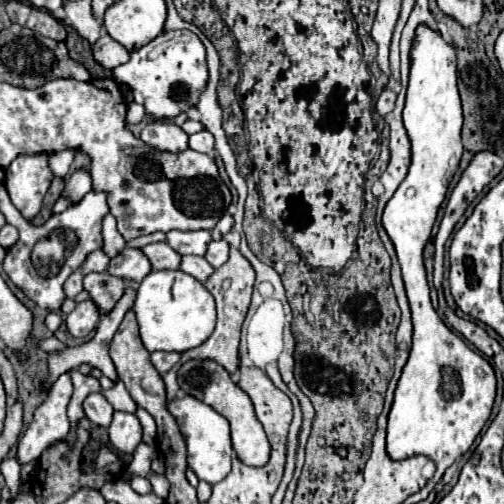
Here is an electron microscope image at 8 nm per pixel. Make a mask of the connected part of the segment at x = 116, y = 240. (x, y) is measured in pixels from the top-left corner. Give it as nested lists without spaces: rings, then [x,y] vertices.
[[[107,214],[107,216],[103,218],[103,252],[105,252],[109,258],[113,258],[113,256],[117,256],[123,248],[125,248],[125,240],[123,240],[123,236],[121,236],[119,230],[117,230],[117,222],[115,222],[115,218],[113,218],[111,214]]]

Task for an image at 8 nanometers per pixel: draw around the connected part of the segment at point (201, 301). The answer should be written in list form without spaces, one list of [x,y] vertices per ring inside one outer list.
[[[181,270],[149,272],[137,290],[133,312],[139,322],[143,346],[149,352],[165,350],[181,354],[203,344],[215,328],[215,298],[199,280]]]

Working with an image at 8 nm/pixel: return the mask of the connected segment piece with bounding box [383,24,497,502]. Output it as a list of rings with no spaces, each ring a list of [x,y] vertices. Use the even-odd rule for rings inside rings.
[[[423,24],[417,28],[413,50],[411,50],[411,74],[409,74],[405,108],[403,108],[403,124],[411,142],[411,164],[407,176],[403,178],[403,182],[399,184],[399,188],[395,190],[395,194],[391,196],[391,200],[383,210],[383,228],[387,230],[389,238],[395,244],[397,258],[401,264],[403,282],[411,306],[411,316],[413,316],[413,346],[409,352],[409,360],[397,382],[393,406],[387,418],[387,454],[391,456],[391,460],[405,460],[423,454],[435,462],[437,466],[435,476],[423,488],[423,496],[415,496],[415,502],[421,502],[441,480],[443,472],[457,458],[461,458],[471,448],[473,440],[479,436],[481,428],[489,420],[493,400],[495,400],[495,384],[497,384],[491,364],[481,354],[475,354],[455,332],[451,332],[443,324],[443,320],[437,316],[435,308],[431,306],[431,298],[429,298],[429,284],[423,266],[423,248],[431,236],[431,228],[435,224],[441,202],[445,200],[449,182],[459,170],[459,160],[463,154],[461,138],[463,112],[459,90],[457,90],[455,48],[449,46],[439,32],[433,32]]]

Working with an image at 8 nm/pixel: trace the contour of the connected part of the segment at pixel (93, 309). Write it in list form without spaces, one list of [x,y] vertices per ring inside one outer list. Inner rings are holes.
[[[85,300],[75,306],[75,310],[67,316],[67,332],[75,338],[87,336],[91,330],[95,330],[99,322],[99,308],[95,306],[93,300]]]

